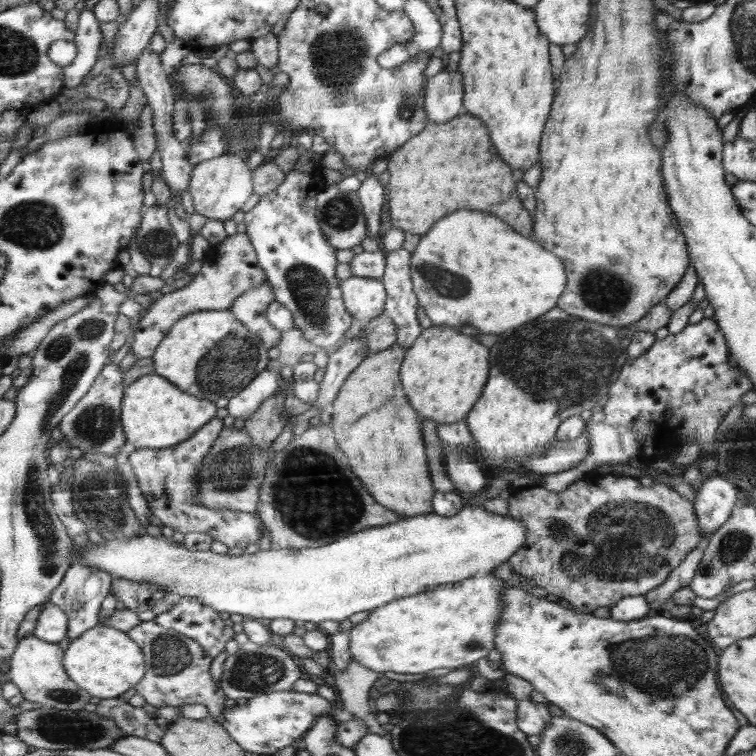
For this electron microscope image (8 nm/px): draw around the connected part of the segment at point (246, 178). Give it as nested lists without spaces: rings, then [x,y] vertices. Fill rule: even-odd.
[[[236,148],[232,152],[206,160],[195,165],[192,175],[191,191],[195,199],[195,210],[213,220],[230,219],[234,212],[242,208],[242,204],[252,194],[252,178],[250,168],[244,164],[244,154]]]

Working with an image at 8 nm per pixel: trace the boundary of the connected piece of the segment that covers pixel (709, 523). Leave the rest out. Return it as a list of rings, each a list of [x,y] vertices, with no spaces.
[[[722,476],[708,477],[696,492],[694,504],[700,518],[700,529],[705,544],[710,535],[729,522],[736,502],[736,488]]]

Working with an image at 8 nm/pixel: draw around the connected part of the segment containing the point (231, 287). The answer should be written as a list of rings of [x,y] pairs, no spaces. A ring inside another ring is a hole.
[[[245,234],[228,236],[224,243],[215,246],[213,251],[212,260],[204,264],[201,272],[188,286],[166,293],[153,303],[150,311],[140,319],[136,327],[133,334],[134,343],[128,355],[135,355],[138,359],[154,357],[172,328],[185,316],[192,312],[226,310],[238,296],[267,282],[268,278],[257,260],[253,244]]]

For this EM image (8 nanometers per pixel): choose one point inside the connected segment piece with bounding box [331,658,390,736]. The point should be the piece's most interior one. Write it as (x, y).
(355, 683)

